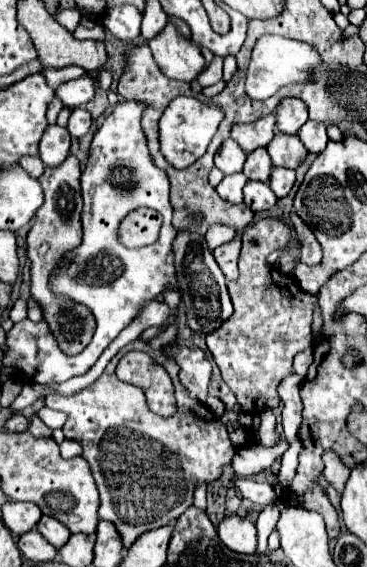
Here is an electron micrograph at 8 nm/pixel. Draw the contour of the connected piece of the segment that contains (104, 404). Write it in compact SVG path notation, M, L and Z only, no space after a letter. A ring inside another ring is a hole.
M139 339L125 345L109 361L109 365L105 367L102 375L87 389L73 397L49 395L49 397L45 397L45 405L67 413L67 423L63 425L63 433L67 439L81 443L81 447L83 447L81 457L91 465L91 473L93 473L97 489L99 489L99 501L101 501L99 517L103 521L109 521L115 525L125 549L129 549L131 543L141 533L163 527L163 525L171 525L173 521L177 521L179 515L193 505L195 487L217 481L223 473L223 467L229 465L233 459L233 443L229 439L229 433L227 433L227 427L223 425L223 421L219 417L215 417L205 405L201 405L199 401L193 401L189 397L189 391L179 381L179 367L173 363L173 359L167 359L161 349L153 351L147 343L143 343ZM137 349L149 353L171 375L171 381L175 385L175 399L177 399L177 413L171 419L161 419L159 415L151 413L147 409L147 405L143 403L143 391L139 387L121 383L115 377L115 367L117 367L121 355L125 355L127 351L137 351Z

